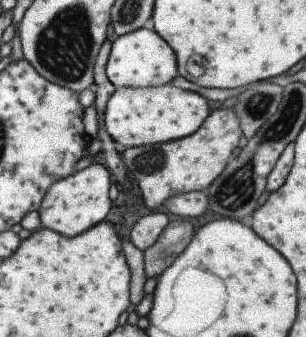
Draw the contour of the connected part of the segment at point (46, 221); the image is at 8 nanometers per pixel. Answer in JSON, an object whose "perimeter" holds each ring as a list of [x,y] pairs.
{"perimeter":[[[100,158],[86,169],[76,170],[76,173],[52,183],[37,210],[41,228],[54,231],[62,237],[74,237],[92,228],[92,225],[98,225],[104,221],[111,207],[108,198],[111,183],[110,172]]]}

